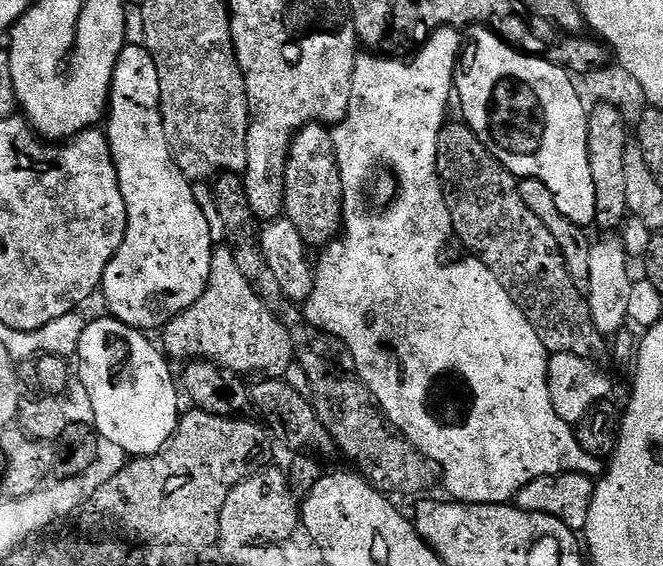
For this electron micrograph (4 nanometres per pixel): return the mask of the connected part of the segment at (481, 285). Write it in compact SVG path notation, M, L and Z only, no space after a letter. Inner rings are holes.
M437 28L435 32L429 36L427 42L419 49L420 52L413 60L396 60L400 58L385 58L380 54L360 54L357 55L356 65L354 66L354 78L352 79L352 89L350 90L350 106L348 113L344 120L335 125L331 129L332 141L334 142L334 150L338 158L338 170L342 174L342 186L344 187L344 226L342 235L333 240L331 244L327 245L319 253L320 264L315 265L314 271L316 277L314 278L314 290L310 294L308 300L303 301L302 309L304 319L312 326L318 328L321 333L328 333L335 338L345 349L350 351L351 363L354 365L355 371L358 373L359 379L363 381L364 385L372 392L373 397L380 404L380 409L386 415L388 422L393 425L419 451L422 455L428 457L434 462L440 464L443 468L442 484L453 492L453 497L463 498L468 502L480 502L487 498L493 504L502 504L505 502L515 501L516 495L522 490L522 486L526 486L530 482L534 482L534 478L546 478L547 476L557 476L559 472L581 472L583 476L590 476L593 478L599 477L602 472L602 464L599 459L590 454L586 454L586 450L582 450L582 446L576 441L576 434L573 425L562 422L562 418L558 418L558 410L554 410L554 402L550 402L550 386L548 385L548 357L549 353L542 346L541 340L538 339L538 334L534 334L534 326L530 326L530 322L526 322L526 314L522 314L522 310L518 310L518 306L514 302L514 298L510 298L510 294L506 294L506 290L502 286L502 282L498 282L498 278L494 278L494 274L490 274L490 270L486 270L486 266L479 262L468 262L472 264L440 264L440 251L444 248L444 243L447 240L453 239L452 223L450 222L450 210L446 210L446 198L444 191L440 185L438 178L438 170L436 169L436 155L438 154L438 134L443 130L446 117L444 115L448 112L448 96L453 95L454 92L454 73L458 67L458 61L462 51L462 36L455 28Z

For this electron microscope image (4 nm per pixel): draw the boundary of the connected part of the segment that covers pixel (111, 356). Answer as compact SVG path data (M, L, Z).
M107 319L85 323L80 339L80 384L92 403L91 423L101 441L109 440L114 447L129 452L129 457L153 456L167 446L180 427L177 377L172 377L165 353L157 345L156 349L141 329Z

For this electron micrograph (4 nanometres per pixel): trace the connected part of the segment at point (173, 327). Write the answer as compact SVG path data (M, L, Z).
M225 246L212 253L210 278L202 298L165 324L162 335L163 351L172 362L211 362L241 374L260 372L256 374L268 378L283 377L294 362L290 334L251 290L250 282L234 262L234 254Z

